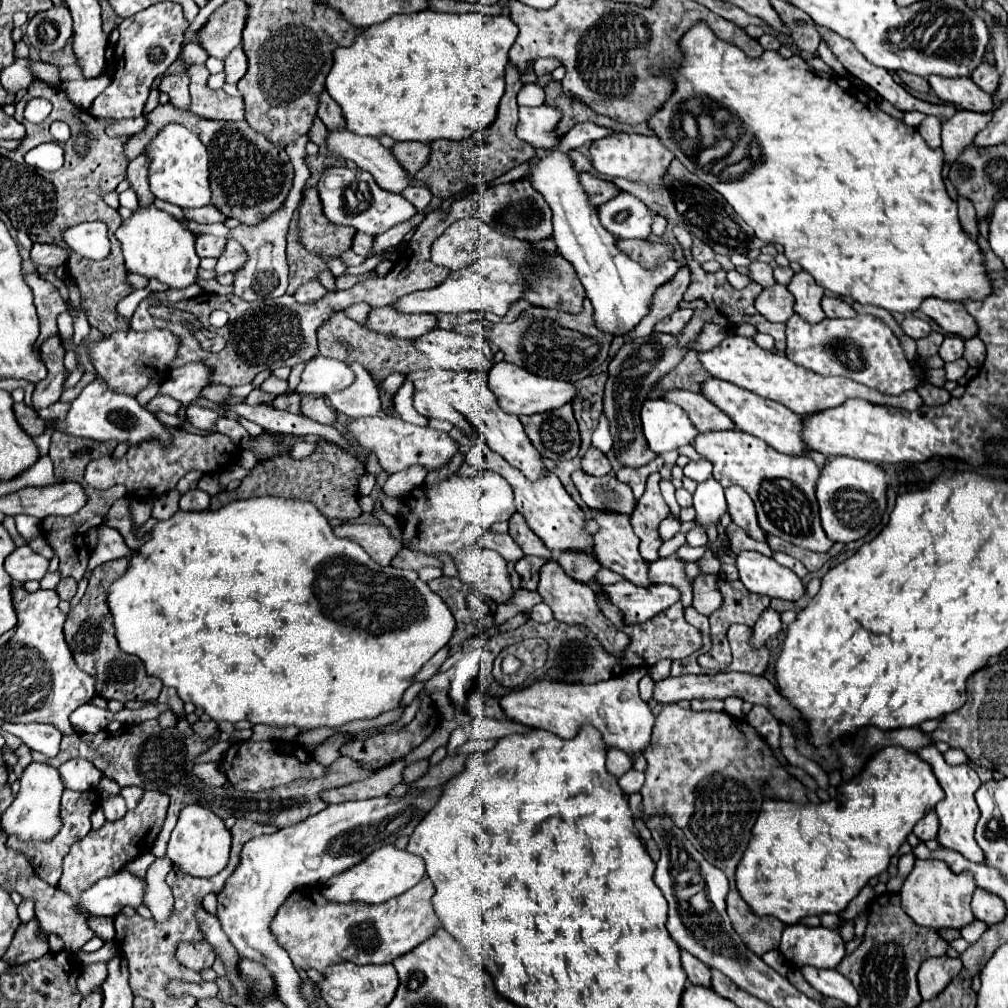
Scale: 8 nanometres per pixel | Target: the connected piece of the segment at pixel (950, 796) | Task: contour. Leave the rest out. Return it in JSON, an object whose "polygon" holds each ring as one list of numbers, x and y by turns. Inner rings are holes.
{"polygon":[[935,745,923,747,917,753,919,753,919,757,923,757,933,767,933,773,937,775,937,779,939,779,943,791,945,791,945,799,935,809,937,817,939,817,937,841,941,843,941,847,957,851,957,853,961,853,965,859,969,859,973,863,985,863,985,855,983,855,981,847,975,843,975,837,973,837,975,825,977,825,979,815,981,815,977,803,975,803,975,791,981,787,979,775,975,773,975,769,971,765,957,765,957,767,953,767,953,765,945,763,943,755,935,749]]}

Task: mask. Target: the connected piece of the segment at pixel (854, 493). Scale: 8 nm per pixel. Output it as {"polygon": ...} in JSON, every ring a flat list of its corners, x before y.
{"polygon":[[829,459,817,483,817,501,821,507,821,521,827,537,839,543,857,541,881,523,881,517,887,509,885,471,877,463,865,463,861,459]]}

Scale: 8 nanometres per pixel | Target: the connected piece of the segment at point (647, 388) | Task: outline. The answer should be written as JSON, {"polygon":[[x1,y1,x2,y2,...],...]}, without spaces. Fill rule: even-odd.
{"polygon":[[651,333,647,337,625,341,625,345,609,363,609,379,605,383,605,415,609,417,609,423,611,423,613,449,617,453,617,459,623,465,641,467,641,463,649,463,649,459,655,457,655,453,649,449,647,439,643,435,639,411,643,403,647,401,647,395,651,393,651,389,673,367,679,365,683,355,685,355,685,347,677,347,677,339,673,335]]}

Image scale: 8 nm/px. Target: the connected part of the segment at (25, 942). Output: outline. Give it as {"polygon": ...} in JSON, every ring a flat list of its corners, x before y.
{"polygon":[[31,919,29,923,21,923,17,927,17,933,13,937,13,943,7,949,5,961,17,961,17,963,29,963,33,959,39,959,49,951,47,947,47,935,39,931,39,921]]}

